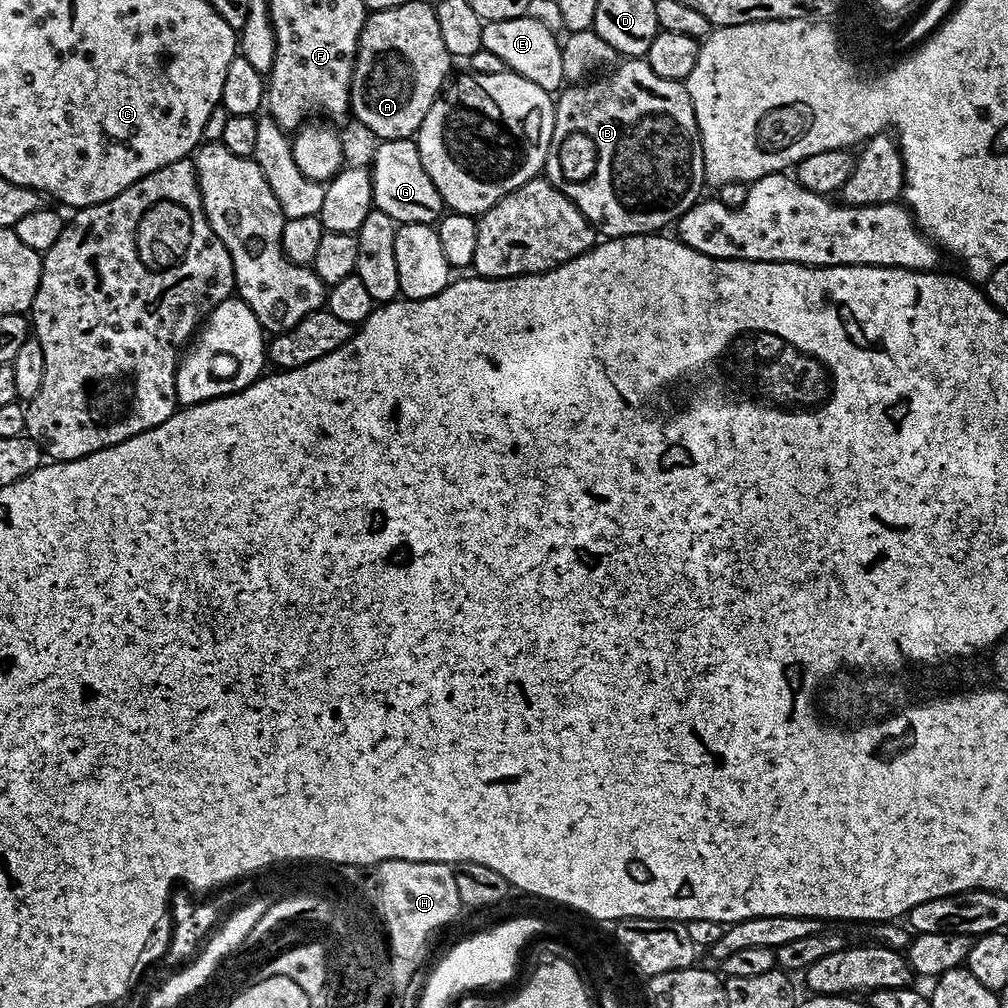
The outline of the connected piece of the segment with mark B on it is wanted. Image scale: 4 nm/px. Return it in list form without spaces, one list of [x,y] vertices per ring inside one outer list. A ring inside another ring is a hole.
[[[624,58],[611,70],[605,71],[587,82],[576,82],[565,87],[555,97],[554,103],[556,117],[554,118],[554,130],[550,138],[550,150],[542,169],[543,175],[558,190],[562,190],[562,194],[566,194],[566,198],[570,198],[570,202],[574,202],[574,206],[578,206],[578,210],[582,210],[584,217],[591,222],[593,228],[601,237],[646,236],[659,233],[661,230],[667,229],[664,228],[667,224],[668,227],[675,225],[680,216],[686,214],[686,210],[690,210],[696,205],[697,200],[701,199],[703,192],[700,191],[706,188],[702,142],[700,141],[700,131],[694,114],[694,106],[690,102],[690,94],[681,81],[661,78],[659,74],[654,74],[654,70],[650,70],[647,59]]]

